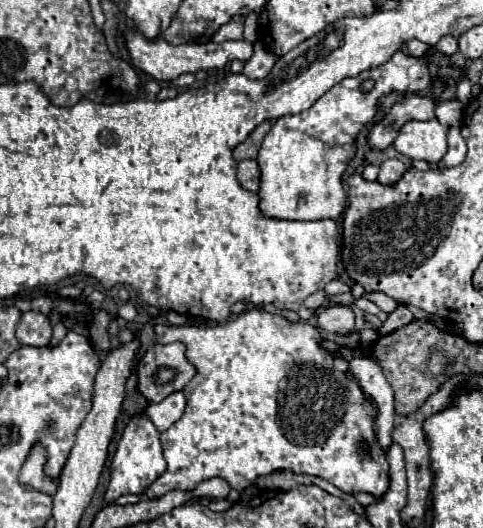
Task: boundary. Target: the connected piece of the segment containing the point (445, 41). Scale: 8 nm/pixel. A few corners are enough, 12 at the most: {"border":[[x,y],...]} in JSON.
{"border":[[445,36],[437,42],[439,54],[451,56],[457,52],[457,38]]}

